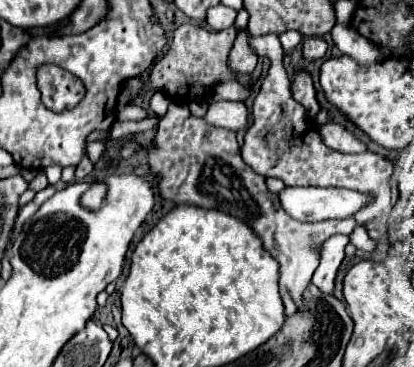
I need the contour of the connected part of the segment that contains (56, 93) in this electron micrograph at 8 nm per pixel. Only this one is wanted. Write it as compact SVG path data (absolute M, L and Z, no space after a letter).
M38 66L38 80L42 88L42 102L54 112L74 108L84 96L82 82L74 74L62 70L60 66Z

